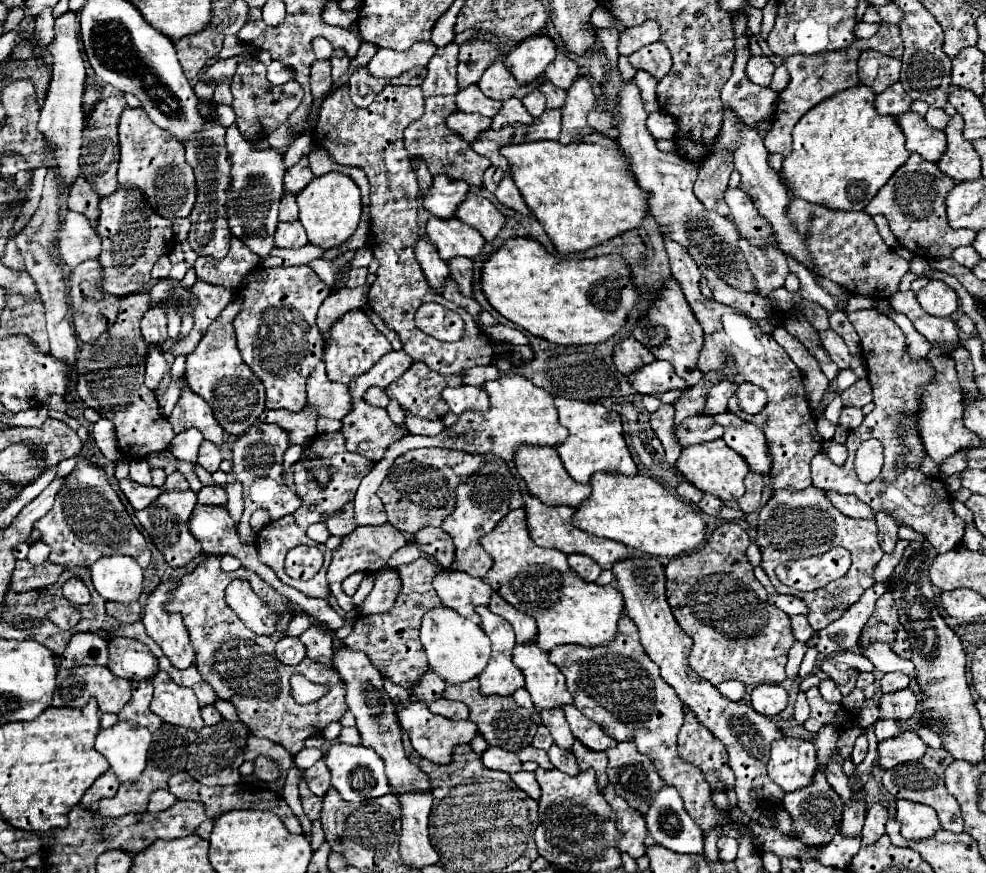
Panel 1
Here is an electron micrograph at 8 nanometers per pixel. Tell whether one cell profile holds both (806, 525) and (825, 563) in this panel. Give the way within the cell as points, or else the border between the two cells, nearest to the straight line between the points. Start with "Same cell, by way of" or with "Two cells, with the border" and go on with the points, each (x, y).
Two cells, with the border (795, 589), (799, 591), (815, 591), (827, 586), (830, 582), (843, 578), (851, 566), (849, 550), (839, 547), (811, 558), (793, 559), (781, 563)

